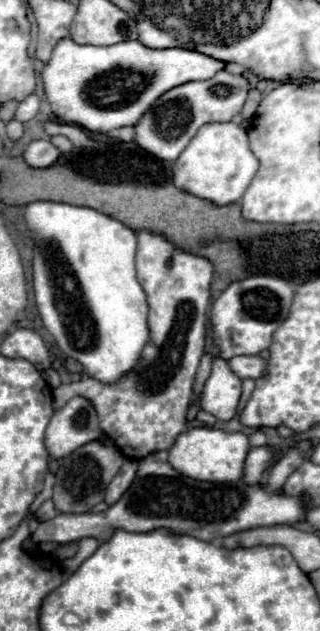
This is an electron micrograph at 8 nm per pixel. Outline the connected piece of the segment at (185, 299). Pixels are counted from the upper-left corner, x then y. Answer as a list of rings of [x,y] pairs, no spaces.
[[[138,232],[136,278],[146,292],[150,308],[150,342],[142,360],[116,384],[102,384],[94,378],[62,384],[54,390],[52,402],[52,408],[58,410],[72,396],[88,396],[100,416],[100,428],[130,460],[142,460],[152,452],[168,450],[176,436],[186,430],[192,382],[206,346],[212,264],[206,258],[174,248],[162,236]]]

